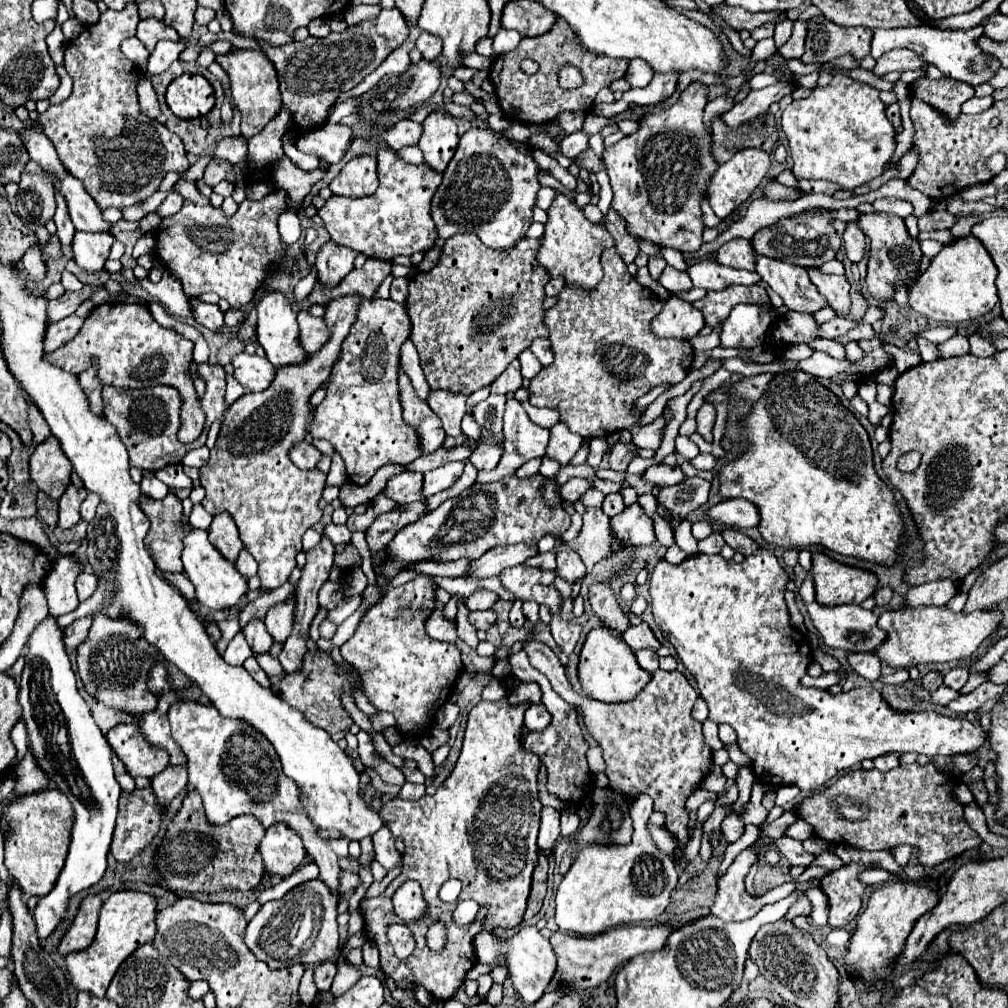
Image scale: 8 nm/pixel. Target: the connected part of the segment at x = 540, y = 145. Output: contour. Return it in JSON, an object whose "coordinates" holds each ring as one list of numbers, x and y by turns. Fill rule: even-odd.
{"coordinates":[[534,135,532,137,532,141,528,141,526,145,530,145,532,149,542,149,542,151,546,151,550,157,554,157,562,167,570,167,572,165,572,159,570,157,564,157,562,153,560,153,560,147,548,137,548,135]]}

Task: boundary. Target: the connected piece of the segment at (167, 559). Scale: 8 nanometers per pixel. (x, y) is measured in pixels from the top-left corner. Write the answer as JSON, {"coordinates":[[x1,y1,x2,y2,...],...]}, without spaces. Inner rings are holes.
{"coordinates":[[168,495,168,511,148,515,150,517,150,531,144,539,150,557,158,565,160,571,174,571,182,573,182,539,192,529,190,525,182,523,182,503,176,495]]}

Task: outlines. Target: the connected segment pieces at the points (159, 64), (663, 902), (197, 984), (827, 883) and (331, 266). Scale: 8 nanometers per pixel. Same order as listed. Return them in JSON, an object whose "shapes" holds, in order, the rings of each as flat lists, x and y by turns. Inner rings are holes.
{"shapes":[[[160,41,156,45,156,49,150,53,144,75,158,75,162,71,166,71,178,57,180,53,186,49,184,41]],[[642,795,642,799,634,799,632,807,630,807,630,817,632,817,632,825,634,825,632,843,628,843,628,845,598,845,598,843,594,843,594,845,586,845,584,849,578,851,572,867,562,877,562,883,556,891,556,923,558,923,560,931,582,935,582,937,592,937,610,927,650,921,668,907,670,891,674,891,676,883,678,883,678,873,674,867,674,859,666,853,662,853,658,849,658,845,652,841,652,835,646,827,650,813,652,813,652,807,650,807,648,795]],[[204,980,194,981,194,983,191,983,191,986,188,991,188,995,192,999,202,999,206,993,208,993,208,982]],[[850,863,828,873,820,881,820,887,830,901,828,925,832,929,845,927,862,907,862,895,866,887,858,881,860,871,864,871,864,865]],[[326,243,316,259,316,267,318,267,318,281,324,287,336,287,354,267,354,257,358,253,350,251,348,247,338,247,334,243]]]}

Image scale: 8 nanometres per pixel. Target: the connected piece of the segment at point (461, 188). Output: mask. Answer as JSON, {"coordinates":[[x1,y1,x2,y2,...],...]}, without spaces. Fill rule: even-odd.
{"coordinates":[[484,125,470,127,460,137,458,149,444,171,444,181,432,199,432,219,438,229,438,241,436,241,434,249,426,251,426,257,418,265,418,271,430,271,432,267,436,267,436,263,442,255,444,241,456,233,474,233,482,239,482,243,486,247,492,247,492,249,514,247,514,243,518,243,518,239,524,237,524,233,528,231,528,227,532,223,532,209,536,205,536,195,540,189,538,173,540,173,540,165,534,161,530,149,520,151,510,137,506,137,504,133,496,133,490,127,484,127]]}

